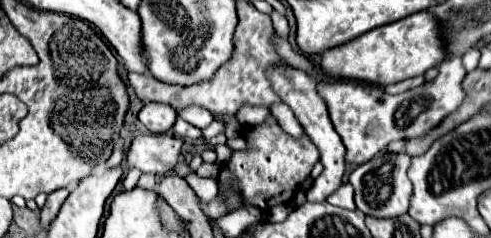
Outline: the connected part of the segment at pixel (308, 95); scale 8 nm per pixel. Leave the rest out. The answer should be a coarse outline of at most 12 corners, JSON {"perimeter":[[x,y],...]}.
{"perimeter":[[302,70],[268,72],[316,144],[322,174],[306,192],[324,202],[342,186],[346,148],[316,82]]}

